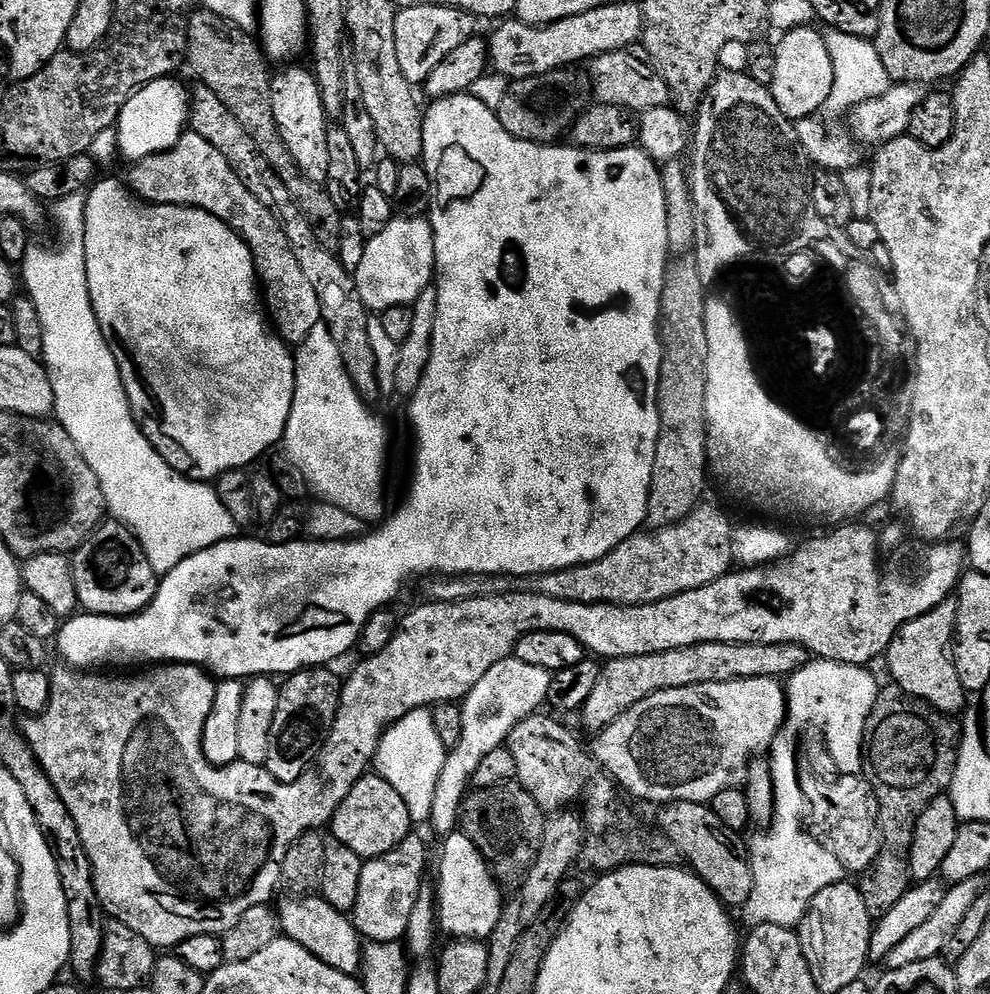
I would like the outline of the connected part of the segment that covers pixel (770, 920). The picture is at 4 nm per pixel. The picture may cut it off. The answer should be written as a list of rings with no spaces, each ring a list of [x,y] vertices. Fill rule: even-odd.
[[[776,736],[770,750],[776,809],[771,824],[755,833],[752,852],[747,853],[748,863],[752,865],[752,889],[742,912],[748,926],[769,924],[795,929],[804,919],[814,894],[826,890],[826,886],[841,883],[846,871],[817,837],[800,836],[797,819],[802,810],[796,805],[798,794],[796,784],[792,784],[792,755],[786,751],[785,737]]]

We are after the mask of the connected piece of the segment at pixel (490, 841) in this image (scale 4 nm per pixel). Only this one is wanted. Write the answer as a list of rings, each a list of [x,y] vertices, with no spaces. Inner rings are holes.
[[[509,782],[469,791],[464,798],[459,827],[468,835],[470,842],[474,842],[497,877],[520,878],[536,860],[545,819],[545,813],[538,802],[534,802],[532,795],[519,783]]]

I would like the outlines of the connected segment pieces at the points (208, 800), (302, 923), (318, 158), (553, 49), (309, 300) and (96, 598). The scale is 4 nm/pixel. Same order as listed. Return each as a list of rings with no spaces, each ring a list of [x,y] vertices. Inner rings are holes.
[[[840,526],[835,530],[828,530],[832,532],[818,537],[817,540],[806,541],[801,548],[799,545],[783,563],[773,562],[767,566],[752,566],[745,570],[734,570],[727,576],[718,578],[713,584],[698,586],[698,590],[686,590],[677,596],[659,600],[656,604],[626,606],[625,608],[620,604],[579,604],[578,602],[562,602],[558,598],[546,598],[535,590],[529,590],[529,592],[509,590],[501,592],[499,596],[475,596],[472,600],[450,602],[449,604],[424,602],[421,608],[416,608],[413,612],[408,612],[405,616],[402,616],[402,619],[397,623],[394,638],[390,638],[390,646],[386,646],[386,650],[361,659],[362,662],[353,670],[352,677],[343,681],[336,720],[323,737],[318,755],[314,760],[314,767],[309,766],[298,779],[289,784],[278,782],[269,774],[267,767],[258,764],[237,762],[227,766],[217,766],[211,764],[205,758],[200,746],[202,735],[200,692],[215,693],[217,681],[205,669],[197,668],[194,664],[165,663],[163,666],[152,666],[141,671],[144,672],[141,676],[97,674],[92,670],[73,670],[67,666],[60,666],[60,669],[56,673],[53,671],[50,676],[52,693],[46,710],[35,717],[31,721],[32,725],[26,728],[28,747],[32,749],[32,755],[36,757],[40,769],[45,772],[48,781],[51,782],[54,790],[60,795],[60,800],[64,803],[64,809],[68,811],[74,826],[78,830],[82,846],[92,863],[92,881],[96,883],[96,898],[99,907],[105,913],[108,911],[120,923],[117,925],[123,926],[127,931],[142,937],[145,942],[157,950],[175,949],[177,944],[186,942],[186,938],[198,938],[199,936],[223,937],[224,933],[230,931],[234,926],[234,922],[238,922],[238,918],[242,918],[242,914],[246,914],[246,910],[254,910],[254,906],[262,906],[271,901],[272,891],[276,887],[279,889],[282,884],[280,871],[282,870],[282,862],[286,858],[286,850],[290,850],[290,846],[294,846],[296,839],[299,836],[306,835],[307,832],[323,829],[323,824],[324,827],[331,825],[332,816],[338,810],[340,803],[346,798],[346,794],[350,794],[352,787],[366,775],[370,765],[375,761],[376,751],[381,738],[384,737],[384,731],[392,727],[393,724],[397,724],[402,718],[406,718],[406,714],[410,714],[419,708],[431,709],[438,704],[463,701],[468,692],[474,686],[478,686],[482,674],[486,674],[486,670],[490,670],[490,666],[509,659],[515,653],[516,644],[526,634],[531,632],[570,634],[570,638],[574,638],[584,647],[585,653],[596,658],[604,656],[605,661],[624,656],[634,658],[635,655],[662,654],[663,651],[678,650],[698,643],[714,642],[726,642],[727,644],[797,644],[813,657],[822,660],[833,660],[839,664],[868,666],[871,665],[871,660],[876,660],[879,656],[881,659],[887,653],[892,640],[898,634],[898,630],[902,630],[902,626],[906,626],[906,622],[914,622],[914,618],[922,618],[922,614],[934,610],[934,606],[938,606],[943,600],[949,599],[957,591],[960,577],[966,571],[966,548],[963,543],[916,542],[913,548],[905,547],[899,554],[893,555],[893,560],[885,566],[883,572],[880,569],[880,556],[876,553],[876,550],[878,551],[877,533],[875,531],[872,533],[868,528],[848,527],[852,526]]]
[[[316,894],[303,898],[288,898],[281,908],[278,908],[278,928],[287,939],[298,942],[310,954],[314,954],[326,966],[338,970],[347,976],[356,976],[360,972],[362,959],[362,937],[356,931],[355,924],[345,913],[334,910],[327,902]]]
[[[292,68],[289,72],[276,72],[271,77],[271,85],[274,122],[277,123],[278,134],[281,135],[286,150],[290,152],[291,158],[305,179],[327,185],[330,170],[330,114],[324,109],[315,75],[309,69],[307,72],[304,68]]]
[[[613,2],[610,6],[602,6],[594,10],[586,10],[577,16],[562,18],[553,24],[541,24],[533,26],[524,24],[518,18],[508,18],[504,24],[492,36],[490,40],[490,64],[497,68],[495,70],[501,77],[509,81],[525,80],[531,76],[541,76],[547,72],[558,72],[571,69],[571,64],[583,65],[591,61],[593,56],[601,56],[607,52],[622,52],[633,47],[632,43],[639,41],[644,35],[644,12],[640,9],[639,3],[620,4]]]
[[[188,130],[170,150],[135,161],[129,168],[132,169],[126,175],[126,183],[139,199],[150,204],[203,208],[243,237],[255,262],[257,279],[264,289],[265,305],[269,308],[277,335],[285,343],[292,346],[302,344],[314,326],[323,321],[317,291],[310,282],[306,282],[281,224],[268,207],[250,194],[226,162],[225,156],[210,142],[197,132]]]
[[[119,522],[101,523],[83,545],[71,553],[70,567],[76,598],[85,613],[94,616],[135,616],[156,597],[158,574],[150,566],[140,541]]]

